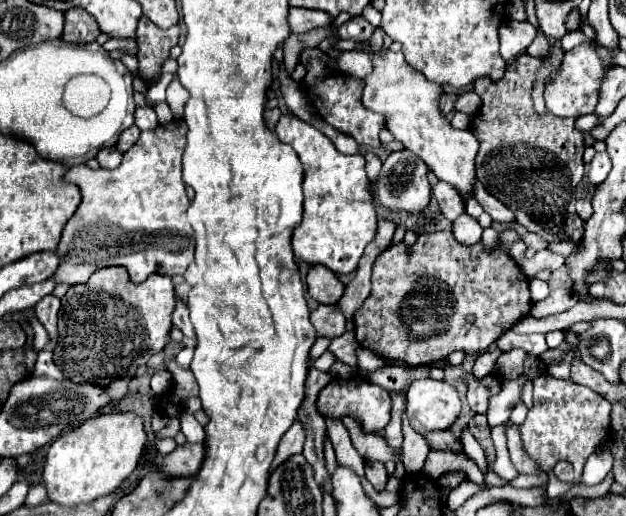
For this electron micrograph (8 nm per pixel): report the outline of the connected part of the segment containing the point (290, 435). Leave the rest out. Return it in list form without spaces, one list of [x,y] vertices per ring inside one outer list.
[[[295,422],[295,424],[283,434],[283,438],[281,438],[281,442],[279,442],[277,454],[275,454],[273,462],[271,462],[271,472],[273,472],[277,466],[281,466],[287,458],[291,458],[291,456],[295,456],[295,454],[301,454],[301,452],[303,452],[303,442],[305,442],[305,430],[303,430],[303,426],[301,426],[299,422]]]

